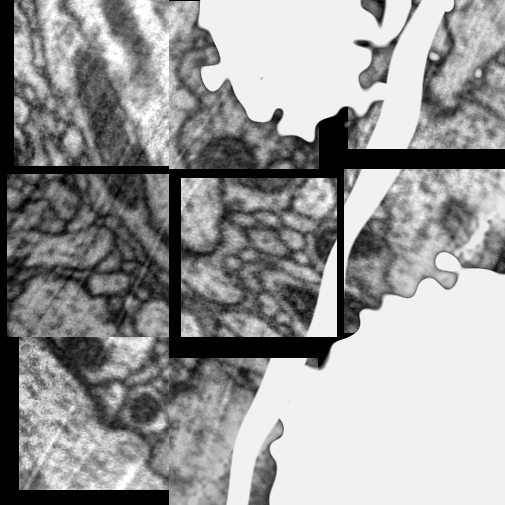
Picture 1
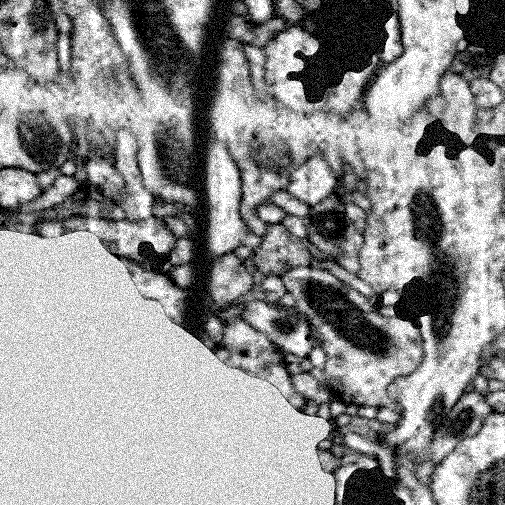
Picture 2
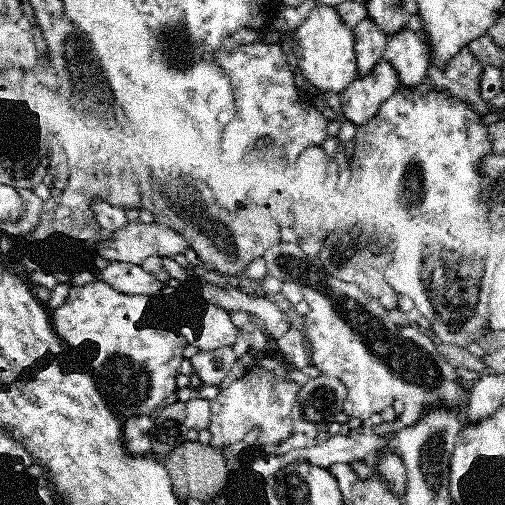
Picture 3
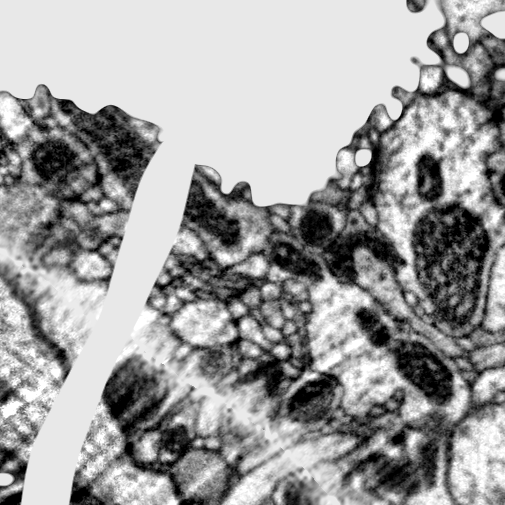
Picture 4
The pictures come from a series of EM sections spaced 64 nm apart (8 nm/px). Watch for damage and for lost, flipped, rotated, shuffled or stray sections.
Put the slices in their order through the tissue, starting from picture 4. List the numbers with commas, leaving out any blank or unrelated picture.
4, 3, 1, 2

